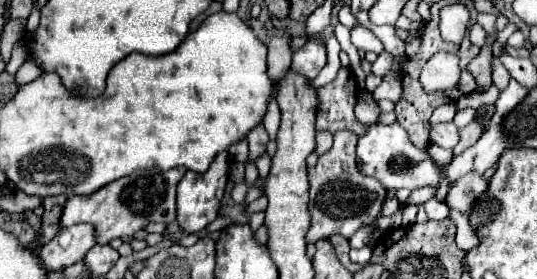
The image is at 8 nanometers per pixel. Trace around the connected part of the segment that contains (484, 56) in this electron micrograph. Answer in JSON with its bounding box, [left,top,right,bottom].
[469,35,495,91]

